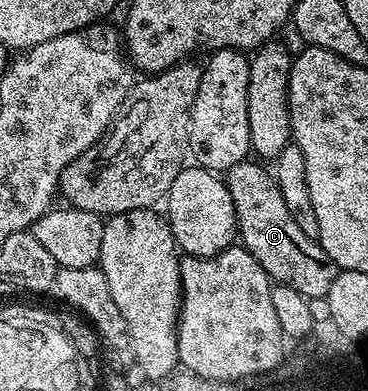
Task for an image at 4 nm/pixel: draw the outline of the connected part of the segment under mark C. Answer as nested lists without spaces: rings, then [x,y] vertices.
[[[253,159],[241,161],[223,177],[235,203],[240,244],[276,284],[295,287],[295,291],[310,299],[328,298],[331,283],[335,283],[339,272],[337,264],[314,238],[301,236],[295,219],[291,219],[291,211],[287,211],[287,203],[283,203],[283,195],[279,195],[274,174],[256,163],[261,164]]]

